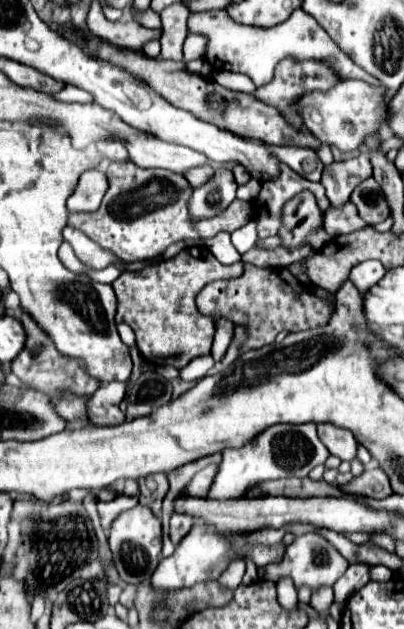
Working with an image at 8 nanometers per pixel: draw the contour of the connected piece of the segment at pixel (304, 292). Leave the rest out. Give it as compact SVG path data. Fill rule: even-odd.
M245 263L245 271L237 279L213 281L203 287L197 295L197 307L201 313L207 313L215 319L227 317L235 325L249 325L249 337L243 344L242 351L265 347L275 341L279 331L299 331L307 327L325 325L333 313L335 297L317 297L309 287L293 287L281 277L277 269L261 269L251 263Z

